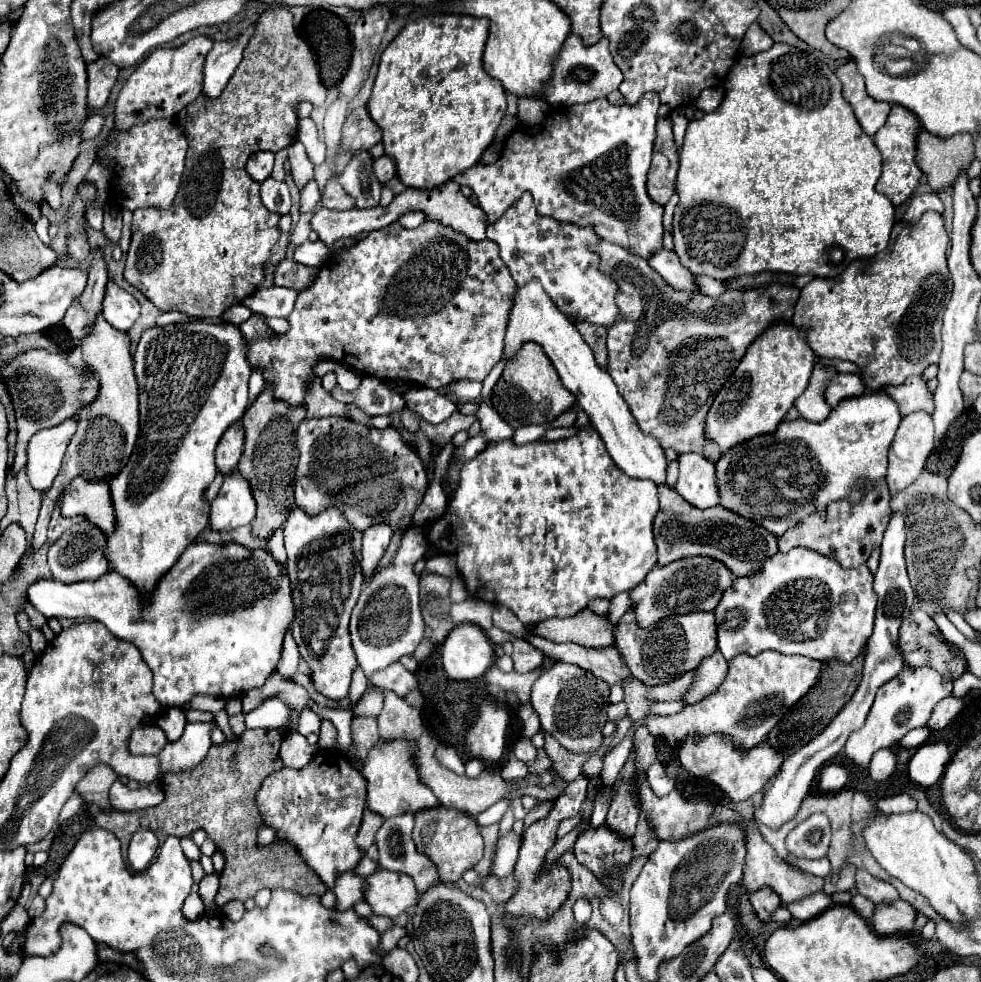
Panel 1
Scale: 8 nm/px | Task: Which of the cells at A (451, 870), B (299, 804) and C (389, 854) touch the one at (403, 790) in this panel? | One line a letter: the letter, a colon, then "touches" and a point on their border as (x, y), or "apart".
A: touches (426, 809)
B: touches (366, 789)
C: touches (400, 813)

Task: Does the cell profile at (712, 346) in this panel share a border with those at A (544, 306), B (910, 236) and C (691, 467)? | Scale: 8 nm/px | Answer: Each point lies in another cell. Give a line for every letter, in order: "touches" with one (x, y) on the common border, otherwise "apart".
A: touches (630, 411)
B: touches (794, 304)
C: touches (691, 452)

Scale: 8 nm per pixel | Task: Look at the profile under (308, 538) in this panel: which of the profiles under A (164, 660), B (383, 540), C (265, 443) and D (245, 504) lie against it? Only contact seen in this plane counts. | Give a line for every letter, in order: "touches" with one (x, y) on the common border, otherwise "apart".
A: touches (292, 600)
B: touches (359, 558)
C: touches (287, 516)
D: apart

